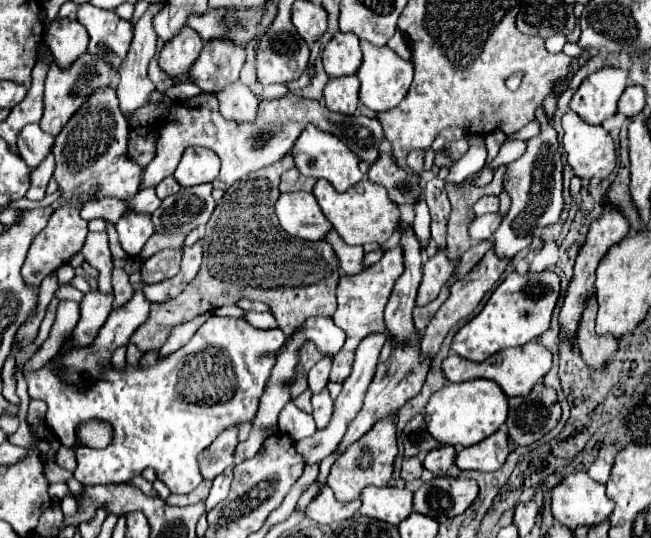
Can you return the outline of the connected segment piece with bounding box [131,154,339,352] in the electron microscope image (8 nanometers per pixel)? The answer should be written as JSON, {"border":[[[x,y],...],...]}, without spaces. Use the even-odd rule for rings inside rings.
{"border":[[[287,154],[279,162],[253,172],[247,178],[237,180],[225,192],[225,196],[219,200],[219,204],[203,232],[205,254],[203,254],[203,264],[201,264],[199,274],[193,278],[193,282],[189,282],[185,286],[185,290],[177,298],[167,300],[165,304],[153,304],[151,314],[145,320],[145,324],[131,336],[131,342],[141,352],[161,348],[169,336],[171,326],[191,320],[205,312],[213,312],[219,306],[235,304],[239,298],[259,300],[259,302],[267,304],[271,308],[279,328],[287,334],[287,338],[291,338],[291,334],[297,328],[301,328],[301,324],[309,316],[331,316],[337,310],[335,288],[339,282],[339,264],[337,264],[337,256],[335,256],[333,248],[327,242],[307,242],[307,240],[299,240],[299,238],[285,234],[285,230],[281,230],[277,216],[275,216],[273,204],[279,198],[279,178],[291,166],[293,166],[293,158]]]}

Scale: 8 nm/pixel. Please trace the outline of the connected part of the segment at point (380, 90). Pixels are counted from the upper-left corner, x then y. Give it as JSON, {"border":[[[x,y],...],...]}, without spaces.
{"border":[[[361,42],[361,48],[363,48],[363,64],[357,70],[357,78],[361,80],[359,100],[375,112],[395,108],[405,98],[413,82],[413,64],[393,54],[389,46],[373,46],[371,42]]]}

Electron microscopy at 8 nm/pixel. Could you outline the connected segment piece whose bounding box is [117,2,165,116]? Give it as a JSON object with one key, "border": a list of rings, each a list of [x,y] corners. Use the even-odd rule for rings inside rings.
{"border":[[[155,2],[147,8],[147,12],[141,16],[141,20],[135,24],[135,36],[133,36],[133,42],[131,42],[131,48],[129,48],[129,54],[125,56],[125,62],[117,68],[117,74],[119,74],[119,84],[117,84],[117,98],[119,98],[119,106],[121,106],[121,112],[125,116],[129,116],[133,110],[137,110],[139,106],[147,104],[149,102],[149,94],[153,92],[153,82],[149,80],[147,76],[147,64],[149,60],[153,58],[155,54],[155,44],[157,44],[157,34],[153,30],[153,18],[157,14],[157,10],[161,10],[161,6],[165,6],[165,2]]]}

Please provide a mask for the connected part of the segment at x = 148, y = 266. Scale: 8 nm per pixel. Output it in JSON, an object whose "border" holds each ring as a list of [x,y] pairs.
{"border":[[[161,250],[141,264],[141,278],[145,284],[157,284],[173,278],[181,268],[183,250]]]}

